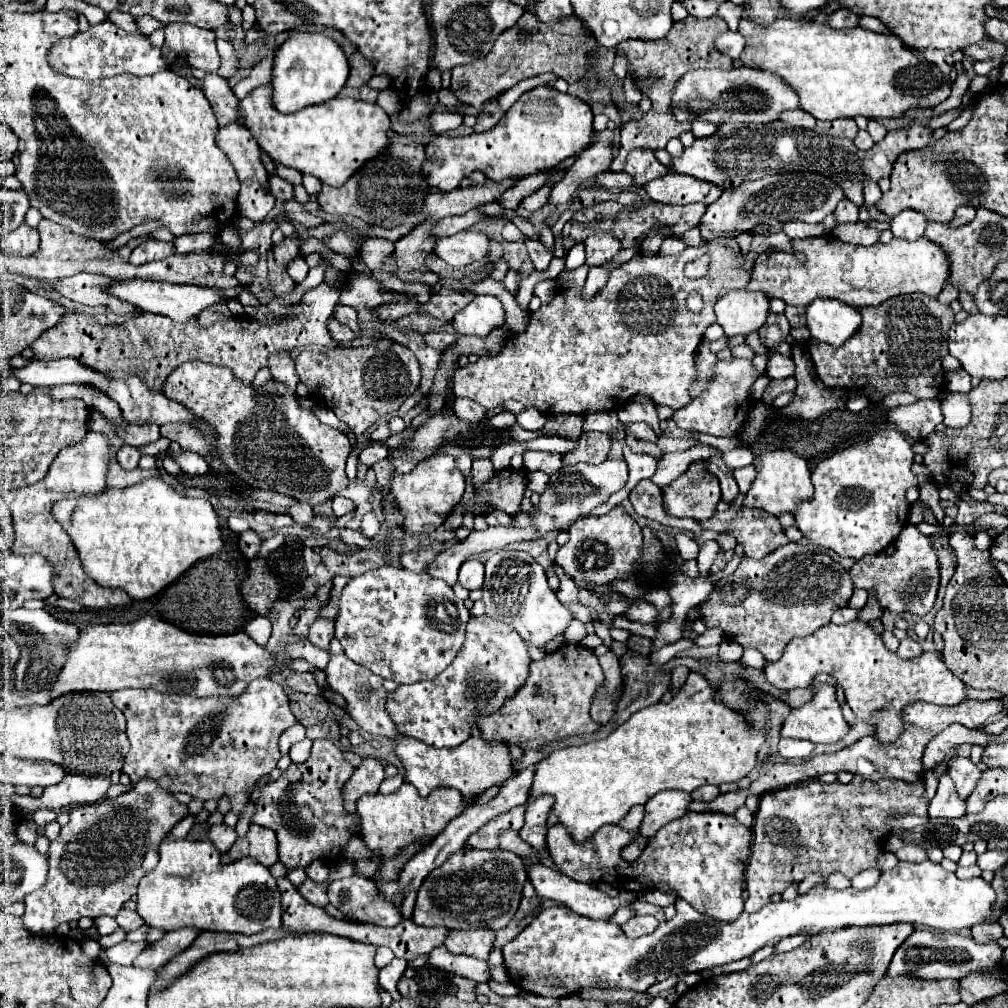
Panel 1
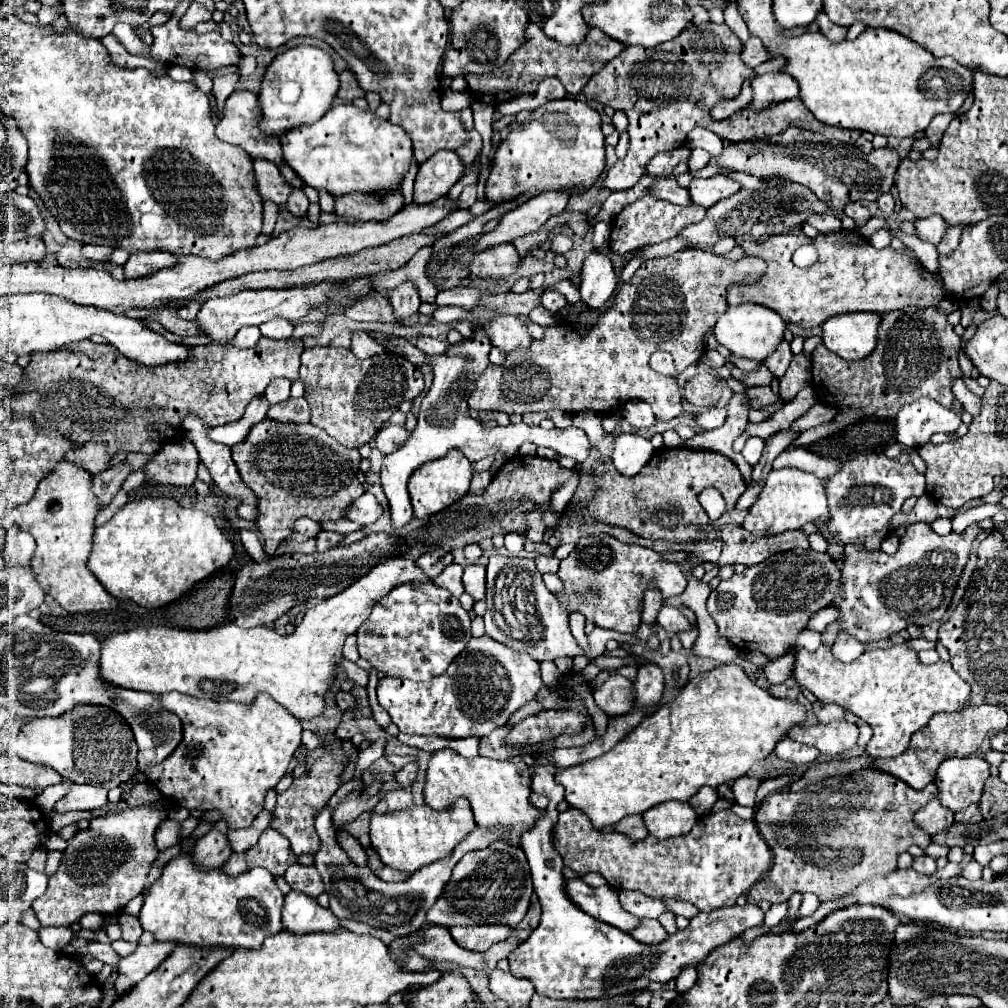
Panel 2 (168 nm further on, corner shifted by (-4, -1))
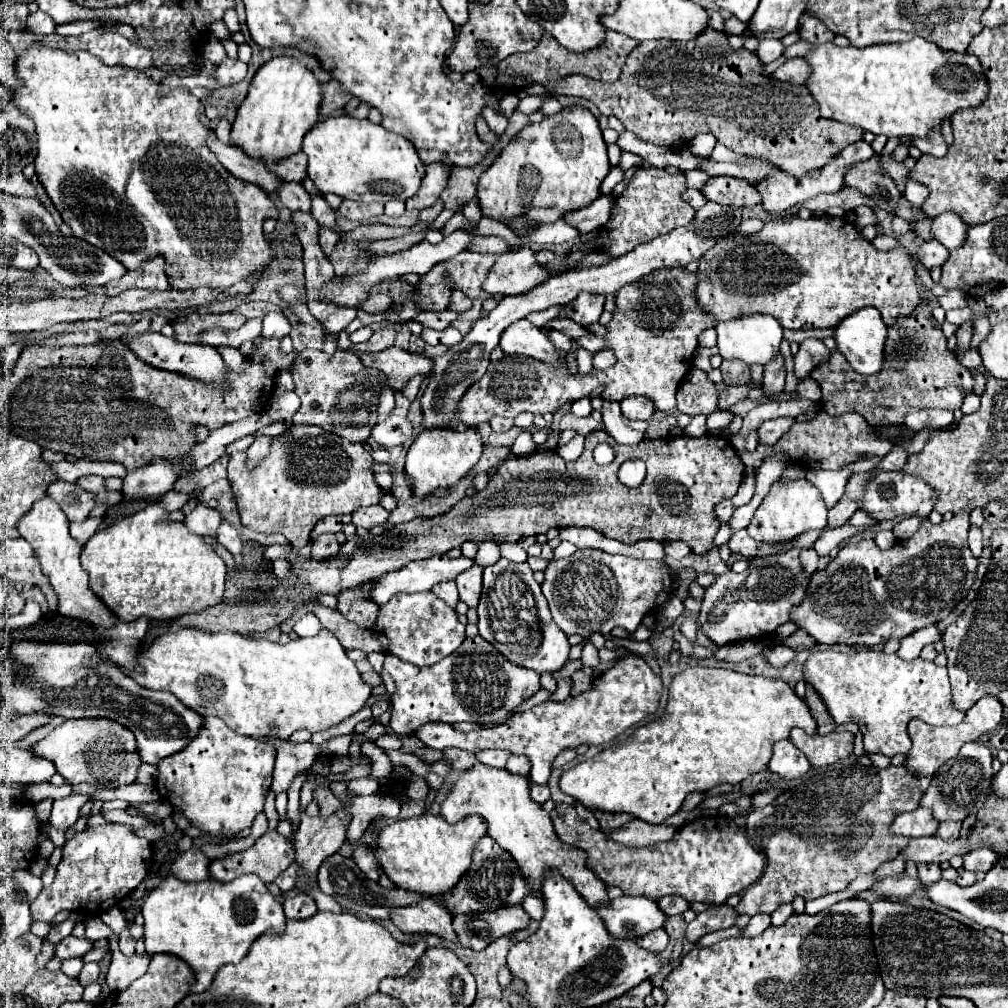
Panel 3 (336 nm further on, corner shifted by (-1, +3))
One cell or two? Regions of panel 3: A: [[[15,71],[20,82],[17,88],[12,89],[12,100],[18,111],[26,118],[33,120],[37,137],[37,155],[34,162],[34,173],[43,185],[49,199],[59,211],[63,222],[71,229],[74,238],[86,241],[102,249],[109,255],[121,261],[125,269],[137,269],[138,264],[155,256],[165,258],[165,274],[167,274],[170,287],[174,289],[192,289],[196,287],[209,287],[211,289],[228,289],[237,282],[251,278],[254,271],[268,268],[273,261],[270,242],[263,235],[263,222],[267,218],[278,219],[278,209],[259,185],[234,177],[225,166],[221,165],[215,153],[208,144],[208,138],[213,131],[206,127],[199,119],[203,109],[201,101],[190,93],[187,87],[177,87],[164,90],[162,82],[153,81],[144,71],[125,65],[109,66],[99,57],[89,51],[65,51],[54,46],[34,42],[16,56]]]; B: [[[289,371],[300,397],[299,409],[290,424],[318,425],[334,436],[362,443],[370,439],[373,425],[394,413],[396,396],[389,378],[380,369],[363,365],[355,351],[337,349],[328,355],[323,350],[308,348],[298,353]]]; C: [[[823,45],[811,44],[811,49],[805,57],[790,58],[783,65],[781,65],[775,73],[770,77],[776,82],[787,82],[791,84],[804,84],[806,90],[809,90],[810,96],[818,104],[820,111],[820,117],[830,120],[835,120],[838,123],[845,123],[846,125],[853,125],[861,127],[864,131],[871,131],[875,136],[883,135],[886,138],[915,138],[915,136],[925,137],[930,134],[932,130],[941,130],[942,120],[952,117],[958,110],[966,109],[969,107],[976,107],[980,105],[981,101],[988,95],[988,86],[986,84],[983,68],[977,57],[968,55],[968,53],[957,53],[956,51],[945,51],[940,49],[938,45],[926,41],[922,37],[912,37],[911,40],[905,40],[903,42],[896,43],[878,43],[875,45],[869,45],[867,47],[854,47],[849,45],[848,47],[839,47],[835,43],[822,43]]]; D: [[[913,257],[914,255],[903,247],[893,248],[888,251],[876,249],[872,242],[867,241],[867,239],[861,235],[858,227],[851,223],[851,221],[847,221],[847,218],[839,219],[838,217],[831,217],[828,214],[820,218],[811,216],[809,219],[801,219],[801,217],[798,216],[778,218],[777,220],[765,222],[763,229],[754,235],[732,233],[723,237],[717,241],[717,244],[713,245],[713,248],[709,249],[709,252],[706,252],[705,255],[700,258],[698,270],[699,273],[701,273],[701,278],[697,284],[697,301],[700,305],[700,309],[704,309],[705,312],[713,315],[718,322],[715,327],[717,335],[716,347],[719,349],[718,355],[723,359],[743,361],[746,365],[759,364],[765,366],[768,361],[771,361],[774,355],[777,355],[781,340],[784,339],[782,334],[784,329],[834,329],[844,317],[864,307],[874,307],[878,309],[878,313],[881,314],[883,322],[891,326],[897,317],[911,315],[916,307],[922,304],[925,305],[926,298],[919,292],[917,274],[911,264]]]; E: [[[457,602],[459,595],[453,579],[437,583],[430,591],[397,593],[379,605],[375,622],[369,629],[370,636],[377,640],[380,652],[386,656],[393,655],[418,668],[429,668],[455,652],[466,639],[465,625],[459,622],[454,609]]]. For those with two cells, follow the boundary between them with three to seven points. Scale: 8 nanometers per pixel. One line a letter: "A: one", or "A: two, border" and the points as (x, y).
A: one
B: one
C: two, border (804, 57), (804, 61), (810, 69), (804, 83)
D: two, border (718, 322), (742, 314), (763, 312), (770, 314), (784, 328)
E: two, border (431, 590), (450, 606), (454, 607)

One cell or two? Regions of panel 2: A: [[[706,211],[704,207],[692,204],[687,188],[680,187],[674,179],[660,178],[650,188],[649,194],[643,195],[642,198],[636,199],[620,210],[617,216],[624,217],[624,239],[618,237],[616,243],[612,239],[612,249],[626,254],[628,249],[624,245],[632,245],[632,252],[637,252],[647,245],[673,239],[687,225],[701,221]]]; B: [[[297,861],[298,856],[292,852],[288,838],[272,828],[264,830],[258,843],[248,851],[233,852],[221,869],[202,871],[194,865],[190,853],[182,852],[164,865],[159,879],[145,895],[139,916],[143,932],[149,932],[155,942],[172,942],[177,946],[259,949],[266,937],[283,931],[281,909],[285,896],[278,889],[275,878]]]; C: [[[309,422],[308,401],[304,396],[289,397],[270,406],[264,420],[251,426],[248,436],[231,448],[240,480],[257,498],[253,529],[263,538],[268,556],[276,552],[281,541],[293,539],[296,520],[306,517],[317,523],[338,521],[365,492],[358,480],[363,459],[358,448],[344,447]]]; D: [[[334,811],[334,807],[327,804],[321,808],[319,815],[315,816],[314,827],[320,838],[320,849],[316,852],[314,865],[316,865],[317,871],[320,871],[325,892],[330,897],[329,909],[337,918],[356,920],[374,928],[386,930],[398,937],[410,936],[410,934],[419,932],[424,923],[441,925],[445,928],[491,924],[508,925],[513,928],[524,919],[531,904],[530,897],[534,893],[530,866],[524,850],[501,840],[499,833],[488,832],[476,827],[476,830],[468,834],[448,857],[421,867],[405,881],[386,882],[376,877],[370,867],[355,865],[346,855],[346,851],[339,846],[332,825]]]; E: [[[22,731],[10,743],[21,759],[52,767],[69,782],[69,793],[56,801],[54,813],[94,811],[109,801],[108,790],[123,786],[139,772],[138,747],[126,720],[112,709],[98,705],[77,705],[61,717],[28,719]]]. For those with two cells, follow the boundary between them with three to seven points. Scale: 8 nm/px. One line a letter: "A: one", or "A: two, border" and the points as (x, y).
A: two, border (649, 194), (654, 194), (678, 205), (691, 204)
B: two, border (221, 870), (231, 876), (235, 876), (253, 866), (263, 866), (275, 877)
C: two, border (264, 419), (276, 420), (281, 423), (308, 422)
D: two, border (498, 838), (482, 848), (469, 850), (453, 867), (443, 890), (425, 914), (427, 922)
E: two, border (70, 783), (95, 784), (107, 790)

